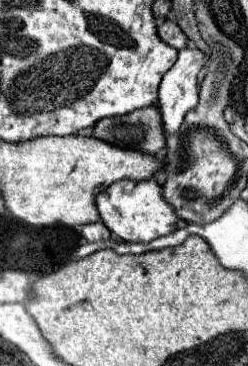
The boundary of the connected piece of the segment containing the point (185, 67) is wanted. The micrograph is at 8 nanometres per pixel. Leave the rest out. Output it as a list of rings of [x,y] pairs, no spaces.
[[[182,48],[176,64],[164,74],[158,90],[158,110],[166,134],[174,134],[186,112],[198,104],[198,74],[204,66],[204,54],[196,48]]]

